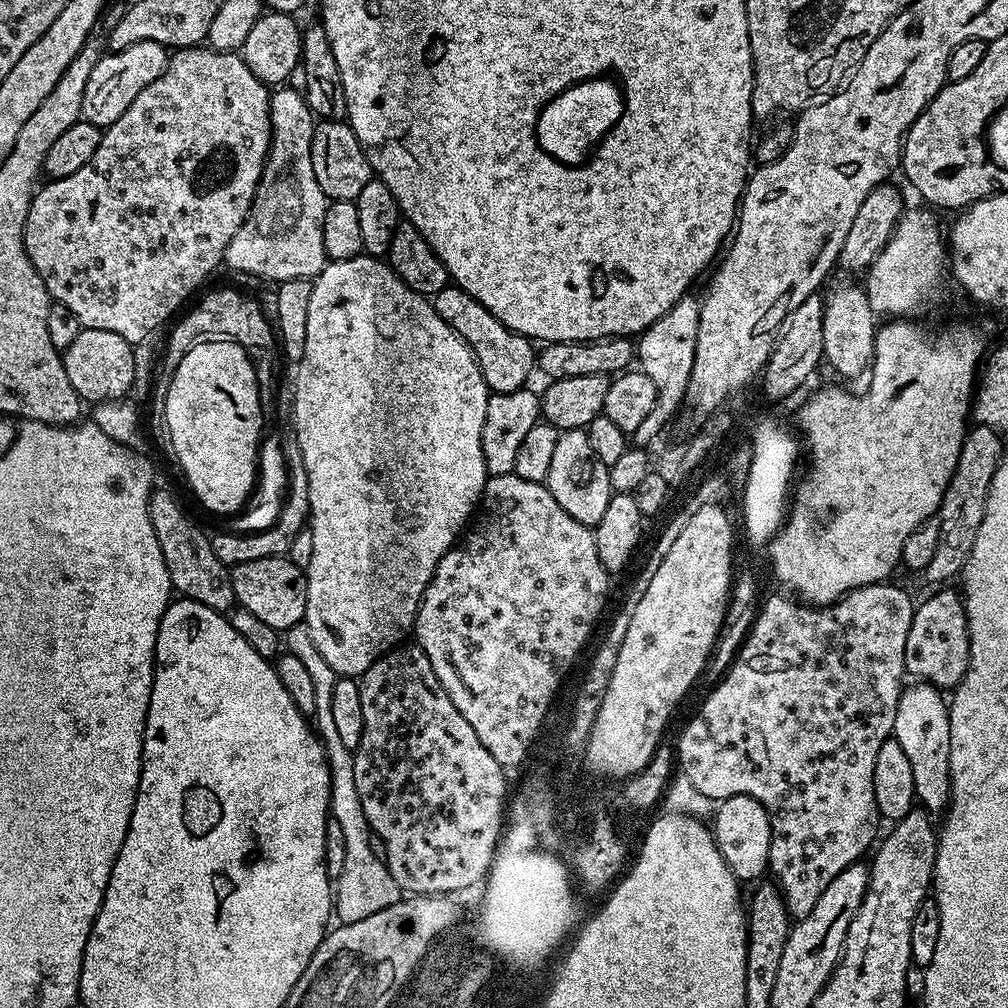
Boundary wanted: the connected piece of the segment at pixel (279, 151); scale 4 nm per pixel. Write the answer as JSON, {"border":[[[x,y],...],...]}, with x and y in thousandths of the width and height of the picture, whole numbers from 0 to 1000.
{"border":[[[278,85],[269,92],[270,100],[268,101],[268,117],[270,118],[270,144],[266,146],[266,156],[262,162],[262,168],[258,174],[258,180],[254,186],[254,191],[250,197],[250,203],[246,209],[246,215],[240,220],[240,224],[236,224],[236,232],[232,232],[232,236],[228,236],[228,244],[224,244],[222,249],[221,261],[227,262],[234,270],[243,270],[246,274],[259,274],[262,278],[270,278],[269,280],[277,280],[280,278],[310,278],[316,274],[323,261],[321,253],[321,245],[319,244],[319,216],[323,216],[323,208],[327,201],[322,194],[319,185],[315,185],[315,177],[312,177],[312,161],[310,160],[310,134],[313,128],[310,110],[306,107],[306,103],[302,100],[301,94],[294,91],[291,87]]]}

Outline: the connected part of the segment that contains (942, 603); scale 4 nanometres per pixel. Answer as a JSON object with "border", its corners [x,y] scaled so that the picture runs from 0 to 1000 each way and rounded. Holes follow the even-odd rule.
{"border":[[[937,581],[926,591],[908,600],[903,617],[903,629],[899,629],[899,653],[897,666],[910,676],[925,679],[934,685],[947,684],[958,669],[962,653],[960,610],[956,593],[951,586],[943,587]],[[934,586],[934,587],[933,587]]]}

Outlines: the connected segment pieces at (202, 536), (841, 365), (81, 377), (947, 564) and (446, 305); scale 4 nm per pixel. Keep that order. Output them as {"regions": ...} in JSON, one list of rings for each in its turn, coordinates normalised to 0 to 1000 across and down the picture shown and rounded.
{"regions":[[[[152,487],[147,495],[147,505],[149,518],[153,522],[153,534],[157,534],[157,542],[161,542],[161,554],[165,558],[172,584],[182,594],[208,601],[208,605],[219,609],[229,608],[234,599],[230,569],[227,561],[216,558],[207,529],[202,529],[167,488]]],[[[837,278],[822,288],[816,295],[815,343],[817,357],[827,368],[845,377],[862,368],[869,352],[869,326],[871,312],[863,304],[863,296],[856,285]]],[[[80,325],[77,335],[73,335],[62,349],[65,375],[69,375],[69,383],[73,383],[80,398],[122,398],[132,388],[134,361],[131,346],[132,342],[125,335],[109,331],[109,327]]],[[[968,421],[959,426],[954,446],[950,450],[950,462],[942,476],[942,482],[933,500],[931,519],[931,543],[927,546],[927,554],[923,562],[919,562],[915,574],[925,581],[933,581],[955,568],[958,558],[962,554],[962,546],[966,546],[966,534],[970,534],[970,522],[974,522],[974,514],[978,510],[978,498],[982,490],[982,482],[993,456],[997,455],[997,434],[987,424]]],[[[445,284],[435,288],[435,292],[428,295],[428,299],[435,315],[438,315],[438,319],[448,324],[464,341],[485,390],[512,389],[525,380],[524,372],[528,365],[530,369],[530,362],[534,357],[529,338],[498,323],[498,319],[494,319],[494,315],[490,315],[490,312],[486,312],[486,308],[478,304],[478,300],[474,300],[474,296],[466,296],[466,292],[462,292],[462,288],[457,286]]]]}

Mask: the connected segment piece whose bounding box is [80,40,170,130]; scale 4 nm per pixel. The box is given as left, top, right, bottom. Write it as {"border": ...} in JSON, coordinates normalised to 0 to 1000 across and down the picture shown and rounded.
{"border":[[[137,42],[133,46],[123,48],[119,52],[107,52],[93,65],[88,80],[85,81],[85,93],[81,93],[80,116],[100,129],[107,127],[121,113],[125,113],[129,101],[161,73],[161,69],[167,64],[169,52],[163,45],[157,42]]]}

